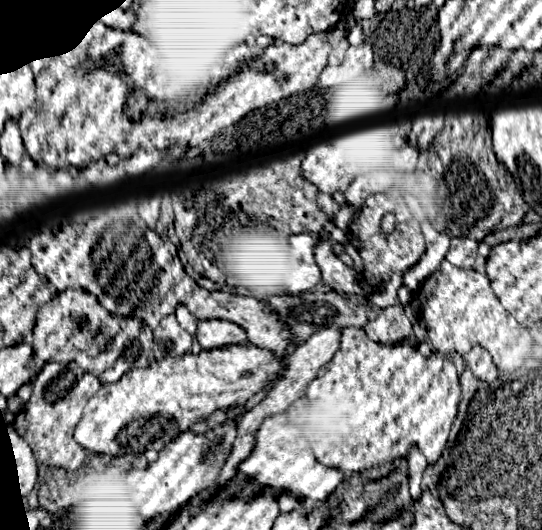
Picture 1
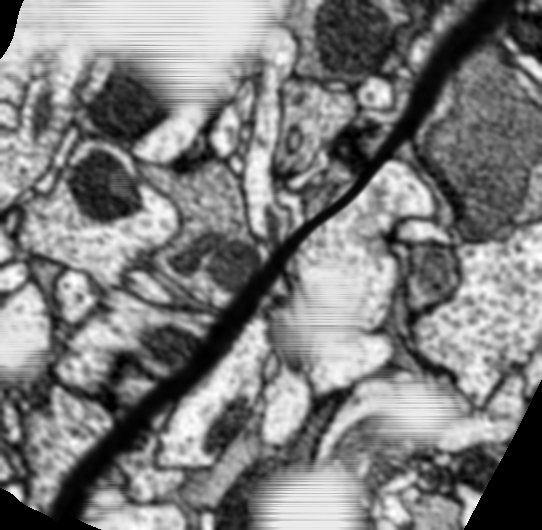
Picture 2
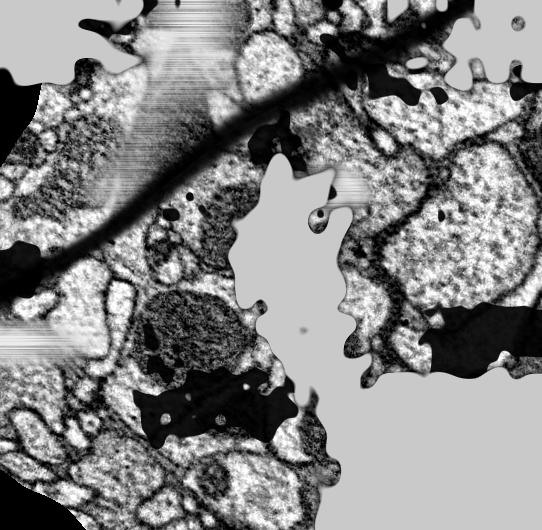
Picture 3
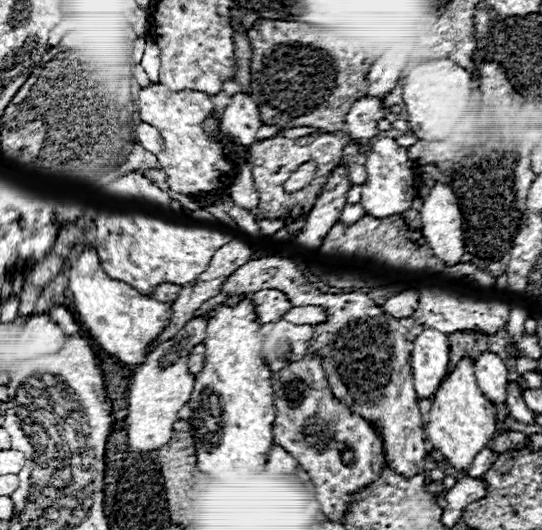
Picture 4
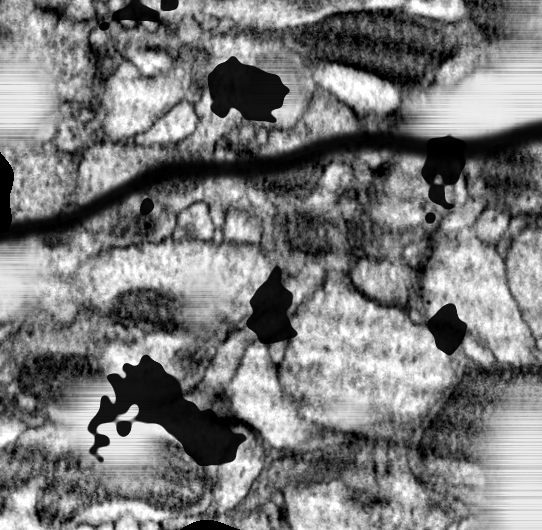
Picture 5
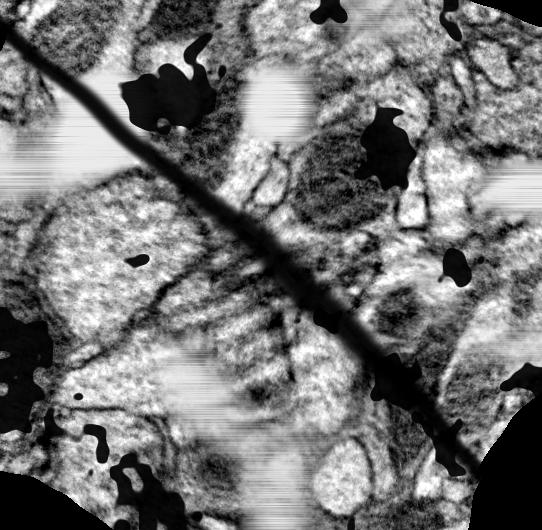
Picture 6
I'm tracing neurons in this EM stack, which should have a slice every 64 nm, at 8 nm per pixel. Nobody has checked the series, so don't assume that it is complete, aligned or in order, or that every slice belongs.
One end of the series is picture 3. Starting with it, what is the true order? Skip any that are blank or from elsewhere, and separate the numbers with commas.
3, 6, 5, 1, 4, 2

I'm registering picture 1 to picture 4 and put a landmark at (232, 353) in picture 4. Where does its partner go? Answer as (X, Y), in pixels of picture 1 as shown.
(189, 391)

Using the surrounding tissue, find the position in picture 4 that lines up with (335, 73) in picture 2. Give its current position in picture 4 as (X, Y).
(288, 121)

